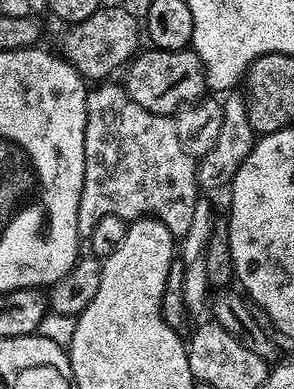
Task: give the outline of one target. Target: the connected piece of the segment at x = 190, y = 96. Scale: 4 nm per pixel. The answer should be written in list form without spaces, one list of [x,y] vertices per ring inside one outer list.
[[[149,47],[146,50],[146,53],[145,50],[138,52],[124,70],[123,88],[139,107],[152,113],[173,115],[181,106],[198,100],[206,92],[205,68],[192,48],[167,51]]]

